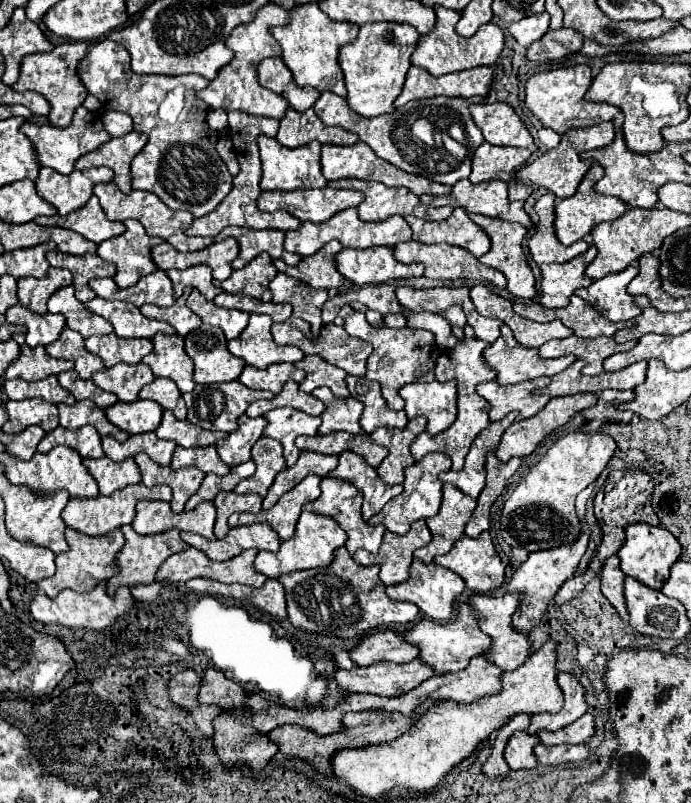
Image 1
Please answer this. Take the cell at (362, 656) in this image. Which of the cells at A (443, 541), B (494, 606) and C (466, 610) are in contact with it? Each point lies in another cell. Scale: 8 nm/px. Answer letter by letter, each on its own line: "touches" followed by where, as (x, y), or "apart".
A: apart
B: apart
C: touches (411, 643)

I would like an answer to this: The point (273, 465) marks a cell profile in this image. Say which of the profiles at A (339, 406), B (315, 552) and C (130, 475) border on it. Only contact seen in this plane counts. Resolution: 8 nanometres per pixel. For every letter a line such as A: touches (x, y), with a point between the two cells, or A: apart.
A: apart
B: apart
C: apart

